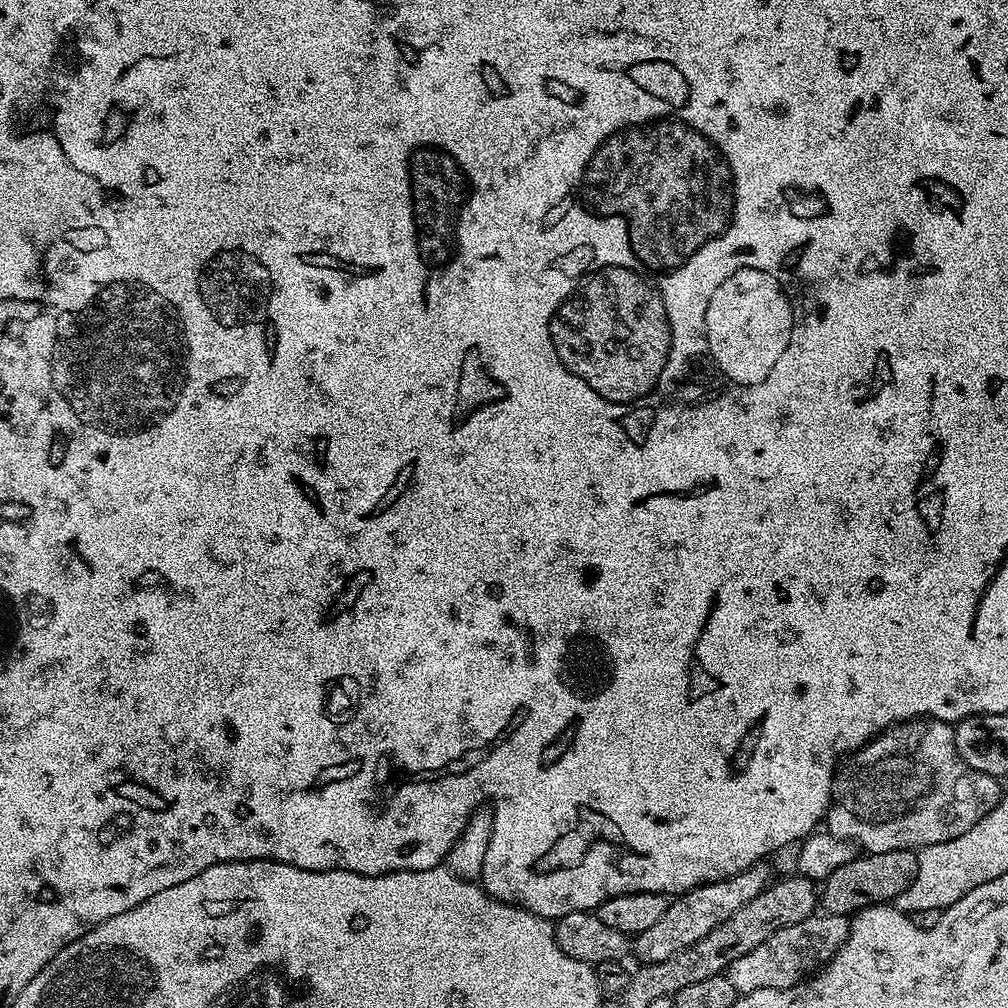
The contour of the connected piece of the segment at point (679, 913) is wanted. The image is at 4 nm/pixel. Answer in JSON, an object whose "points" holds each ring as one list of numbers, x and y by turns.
{"points":[[764,862,755,864,725,880,700,884,697,888,677,895,658,923,634,937,634,956,636,952,639,963,645,965,666,962,666,958,694,946,698,938,706,938,706,934,710,934,714,926,726,922,726,918,730,918,734,910,742,910,742,906,746,906,750,898,758,898,758,894,762,894,762,890,766,890,774,880,774,875,766,865]]}

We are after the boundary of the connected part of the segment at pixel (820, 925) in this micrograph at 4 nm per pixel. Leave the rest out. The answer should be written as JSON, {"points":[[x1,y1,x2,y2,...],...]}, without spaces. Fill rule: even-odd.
{"points":[[814,914,794,926,778,930,770,934,762,946,754,946,750,954,742,954,742,958,735,960,726,969,727,978,737,994,767,988,792,988,831,960,846,942,849,923,847,916]]}

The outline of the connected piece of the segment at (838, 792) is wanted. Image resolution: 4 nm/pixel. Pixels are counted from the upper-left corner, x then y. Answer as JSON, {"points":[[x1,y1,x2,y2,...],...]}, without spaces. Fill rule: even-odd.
{"points":[[917,718,893,724,857,748,844,763,837,767,832,778,832,802,828,805,826,830,832,836,851,840,865,853,919,850,938,842,950,842,950,838,966,834,978,818,986,818,1002,795,1001,781,997,777,974,770,960,757,956,729,946,720]]}

